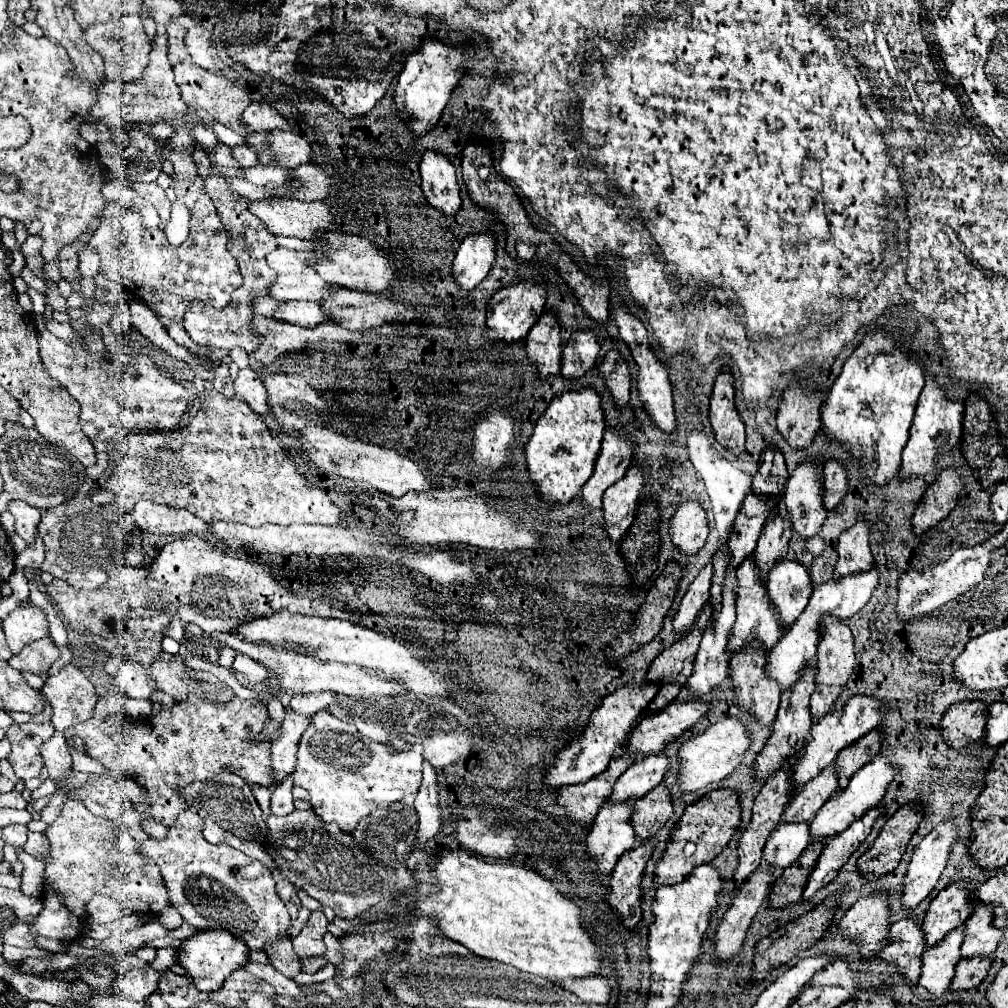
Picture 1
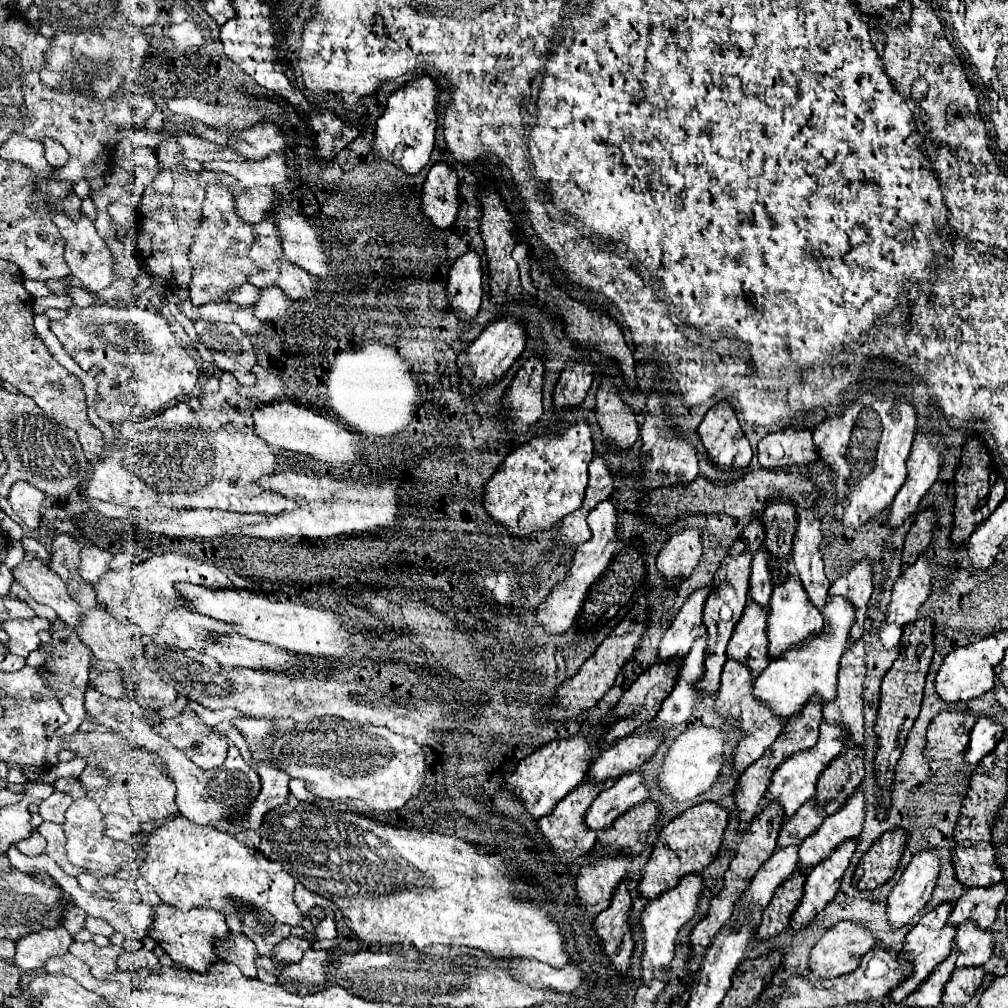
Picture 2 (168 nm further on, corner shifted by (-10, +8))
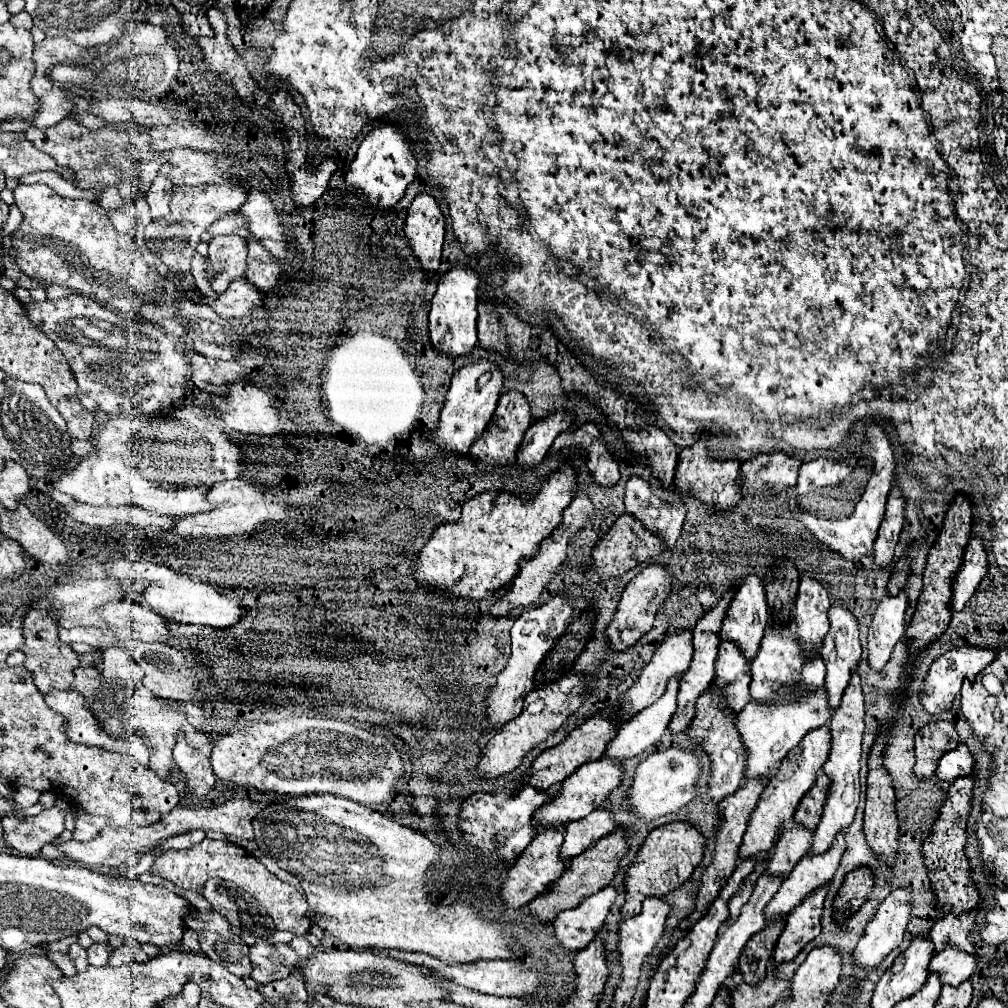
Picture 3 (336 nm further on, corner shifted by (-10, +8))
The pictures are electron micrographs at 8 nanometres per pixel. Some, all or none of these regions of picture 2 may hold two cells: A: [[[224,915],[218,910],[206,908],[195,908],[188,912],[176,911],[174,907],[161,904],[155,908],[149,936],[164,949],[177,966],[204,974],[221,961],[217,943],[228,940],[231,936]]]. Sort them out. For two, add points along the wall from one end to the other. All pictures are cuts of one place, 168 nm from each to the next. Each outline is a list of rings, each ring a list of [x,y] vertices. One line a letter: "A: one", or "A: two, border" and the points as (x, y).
A: one

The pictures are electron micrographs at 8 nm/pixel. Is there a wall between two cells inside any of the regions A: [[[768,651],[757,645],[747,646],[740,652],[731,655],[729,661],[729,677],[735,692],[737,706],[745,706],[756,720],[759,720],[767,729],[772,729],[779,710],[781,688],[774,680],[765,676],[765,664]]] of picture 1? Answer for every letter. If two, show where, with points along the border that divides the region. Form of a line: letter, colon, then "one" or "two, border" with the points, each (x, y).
A: one

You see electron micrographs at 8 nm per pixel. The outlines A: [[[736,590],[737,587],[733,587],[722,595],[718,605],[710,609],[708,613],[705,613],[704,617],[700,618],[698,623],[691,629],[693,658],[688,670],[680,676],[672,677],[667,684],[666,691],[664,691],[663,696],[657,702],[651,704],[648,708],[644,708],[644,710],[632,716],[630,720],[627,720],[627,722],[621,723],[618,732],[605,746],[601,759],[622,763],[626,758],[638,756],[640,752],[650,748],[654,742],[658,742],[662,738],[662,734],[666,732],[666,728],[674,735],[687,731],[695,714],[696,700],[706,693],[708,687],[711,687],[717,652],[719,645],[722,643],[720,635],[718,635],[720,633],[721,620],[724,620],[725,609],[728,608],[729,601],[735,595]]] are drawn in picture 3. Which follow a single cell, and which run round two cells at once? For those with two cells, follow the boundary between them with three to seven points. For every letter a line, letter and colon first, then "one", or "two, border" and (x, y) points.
A: two, border (680, 676), (676, 688), (676, 706), (667, 723), (668, 727)

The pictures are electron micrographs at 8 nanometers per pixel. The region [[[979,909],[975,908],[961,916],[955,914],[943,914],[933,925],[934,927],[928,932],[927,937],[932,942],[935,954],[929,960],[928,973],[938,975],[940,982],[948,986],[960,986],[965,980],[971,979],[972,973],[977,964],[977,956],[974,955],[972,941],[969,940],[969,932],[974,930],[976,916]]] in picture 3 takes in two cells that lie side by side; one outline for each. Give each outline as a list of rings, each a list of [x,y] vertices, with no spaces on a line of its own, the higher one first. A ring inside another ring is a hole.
[[[975,908],[961,916],[943,914],[928,932],[927,937],[932,942],[935,953],[940,953],[947,946],[960,949],[962,952],[972,953],[974,948],[969,940],[969,932],[974,930],[976,916],[979,909]]]
[[[947,946],[943,952],[935,953],[929,960],[928,973],[938,975],[940,982],[948,986],[960,986],[971,979],[977,964],[974,953],[962,952]]]

